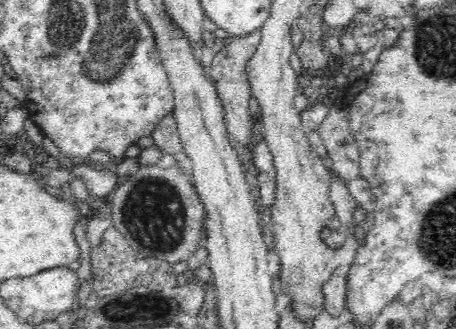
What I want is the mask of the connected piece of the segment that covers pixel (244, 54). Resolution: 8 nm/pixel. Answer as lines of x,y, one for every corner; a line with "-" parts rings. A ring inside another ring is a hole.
257,30
249,36
243,36
243,38
233,38
230,44
215,54
210,65
212,78
216,82
219,96
224,104
228,134
242,147
247,147
250,143
249,138
255,117
249,110
249,99
252,97
252,90
250,89
245,66
259,47
261,38
261,30

